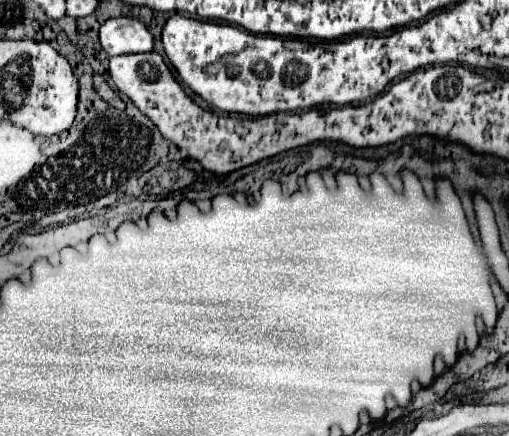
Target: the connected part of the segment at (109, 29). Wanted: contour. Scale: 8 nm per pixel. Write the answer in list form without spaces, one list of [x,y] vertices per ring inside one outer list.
[[[115,17],[101,25],[99,41],[107,55],[153,51],[153,37],[147,27],[133,17]]]

